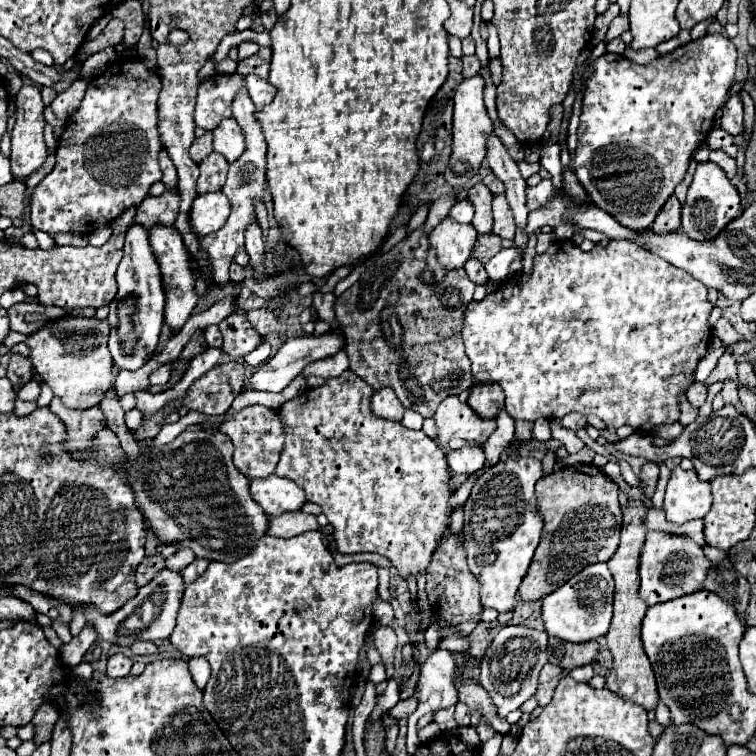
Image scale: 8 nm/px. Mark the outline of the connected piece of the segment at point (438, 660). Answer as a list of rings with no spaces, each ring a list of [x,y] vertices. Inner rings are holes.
[[[434,650],[426,662],[420,664],[420,676],[414,686],[414,696],[418,700],[418,708],[408,718],[408,754],[414,754],[420,740],[414,738],[414,728],[420,716],[428,712],[438,712],[442,708],[450,708],[458,702],[458,692],[454,688],[454,656],[444,650]]]

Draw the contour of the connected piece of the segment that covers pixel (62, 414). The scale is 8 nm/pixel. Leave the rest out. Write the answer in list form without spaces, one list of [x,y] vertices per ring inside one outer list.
[[[60,398],[50,402],[50,410],[64,422],[68,428],[68,440],[64,440],[64,450],[76,452],[76,456],[88,456],[88,448],[92,448],[92,436],[106,428],[104,412],[96,408],[88,410],[70,410],[62,404]]]

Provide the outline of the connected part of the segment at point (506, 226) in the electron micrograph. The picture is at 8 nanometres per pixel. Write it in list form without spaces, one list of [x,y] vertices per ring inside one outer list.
[[[504,194],[494,198],[492,210],[494,210],[494,234],[498,234],[500,238],[514,240],[516,224],[514,224],[514,216],[512,216],[512,210],[508,208],[508,202],[506,202]]]

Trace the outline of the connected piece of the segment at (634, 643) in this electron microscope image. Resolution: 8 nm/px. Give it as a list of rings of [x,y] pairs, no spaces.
[[[630,502],[622,508],[624,522],[622,522],[620,546],[618,546],[616,554],[608,560],[608,568],[614,576],[616,588],[614,588],[614,618],[612,618],[610,632],[606,634],[606,642],[614,656],[614,664],[612,664],[610,676],[606,678],[606,686],[608,686],[608,690],[616,692],[618,696],[632,700],[646,710],[654,710],[660,698],[658,698],[658,690],[656,690],[654,672],[650,668],[650,660],[648,660],[642,640],[640,640],[640,626],[646,616],[648,604],[644,600],[640,600],[640,596],[638,596],[638,588],[640,588],[638,558],[640,558],[640,548],[644,544],[644,534],[646,534],[646,528],[644,528],[646,512],[648,512],[648,508],[644,504]]]

